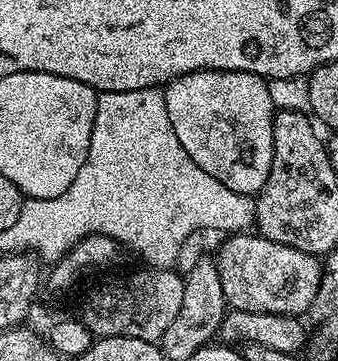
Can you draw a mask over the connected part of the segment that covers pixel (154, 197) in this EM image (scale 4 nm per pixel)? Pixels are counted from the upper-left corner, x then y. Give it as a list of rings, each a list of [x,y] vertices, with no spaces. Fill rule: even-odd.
[[[160,88],[140,89],[139,91],[111,91],[110,93],[97,93],[97,114],[91,117],[91,132],[87,137],[87,148],[93,152],[93,229],[99,230],[99,235],[109,237],[117,242],[118,246],[130,249],[133,253],[138,253],[142,257],[146,266],[154,269],[173,269],[177,264],[179,247],[183,247],[187,235],[193,234],[200,229],[215,227],[223,231],[226,235],[232,235],[248,230],[254,224],[257,215],[257,202],[252,196],[244,193],[231,191],[231,187],[223,187],[219,179],[207,175],[202,167],[193,163],[183,146],[179,143],[179,138],[175,135],[175,130],[171,125],[170,116],[167,115],[167,103],[164,102],[164,92]]]

